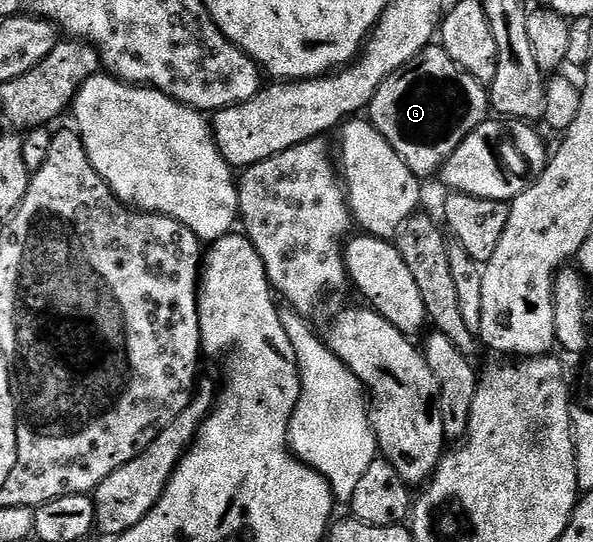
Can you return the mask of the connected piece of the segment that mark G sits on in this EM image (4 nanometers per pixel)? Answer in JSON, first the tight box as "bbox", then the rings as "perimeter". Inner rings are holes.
{"bbox":[367,44,491,180],"perimeter":[[[431,44],[383,80],[367,114],[413,175],[428,180],[440,171],[466,136],[490,117],[491,107],[488,89],[457,66],[440,45]]]}

